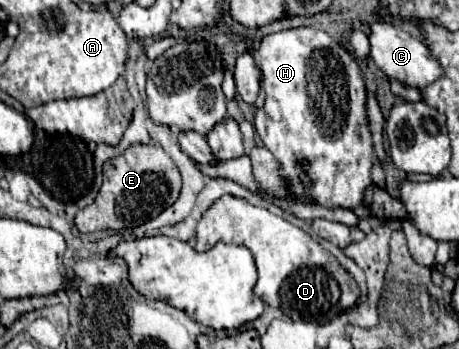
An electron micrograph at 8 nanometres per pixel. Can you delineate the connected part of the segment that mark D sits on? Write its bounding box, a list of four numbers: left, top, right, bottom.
[196,195,358,325]

